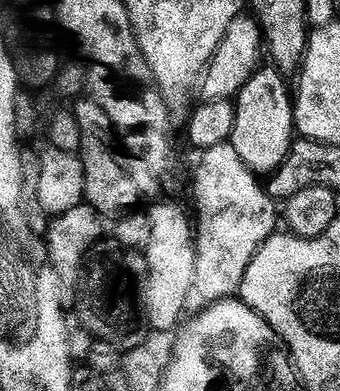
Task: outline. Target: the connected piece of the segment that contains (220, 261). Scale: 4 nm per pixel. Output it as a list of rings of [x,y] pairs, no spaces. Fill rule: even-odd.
[[[225,142],[203,149],[199,182],[200,257],[190,298],[180,311],[183,317],[194,314],[225,290],[243,285],[244,279],[253,275],[258,258],[278,236],[278,204],[272,201],[272,192],[268,189],[271,187],[242,166],[235,143]]]

